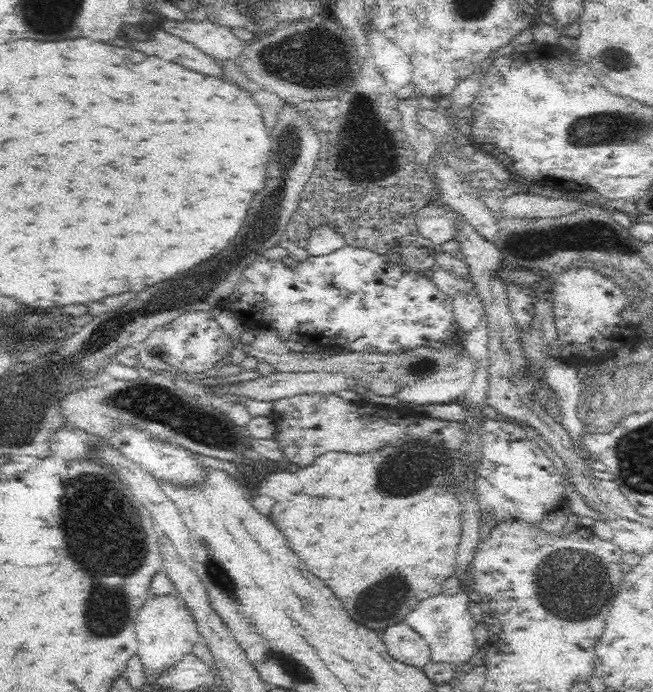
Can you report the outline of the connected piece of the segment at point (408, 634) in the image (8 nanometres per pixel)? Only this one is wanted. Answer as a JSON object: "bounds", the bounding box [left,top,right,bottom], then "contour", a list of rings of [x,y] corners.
{"bounds":[384,624,431,668],"contour":[[[390,624],[384,632],[384,642],[396,660],[420,668],[431,662],[430,646],[410,625]]]}

